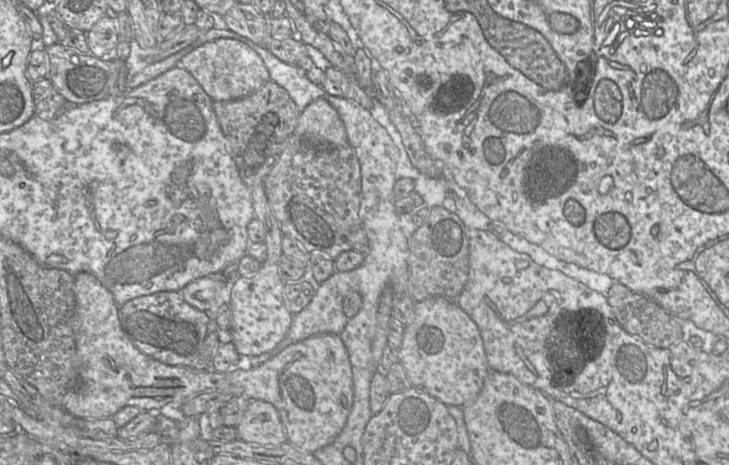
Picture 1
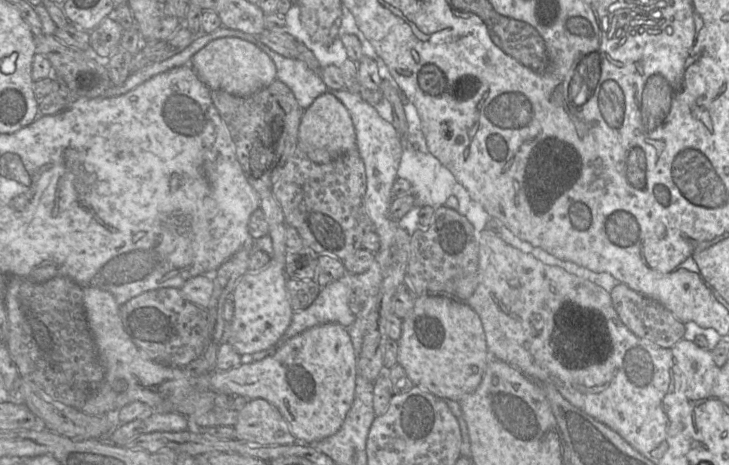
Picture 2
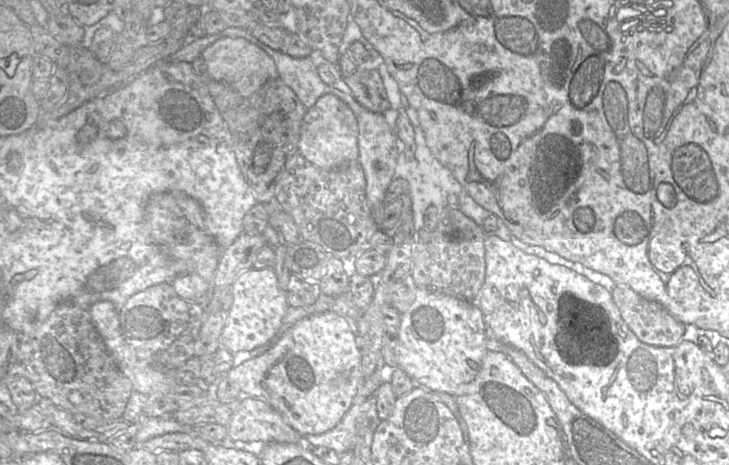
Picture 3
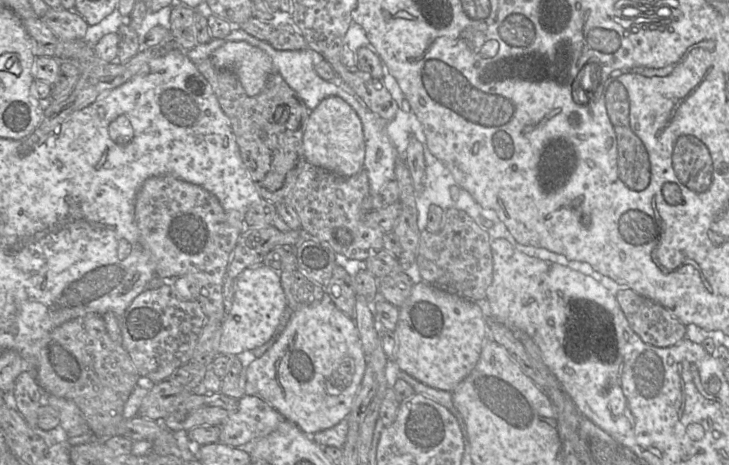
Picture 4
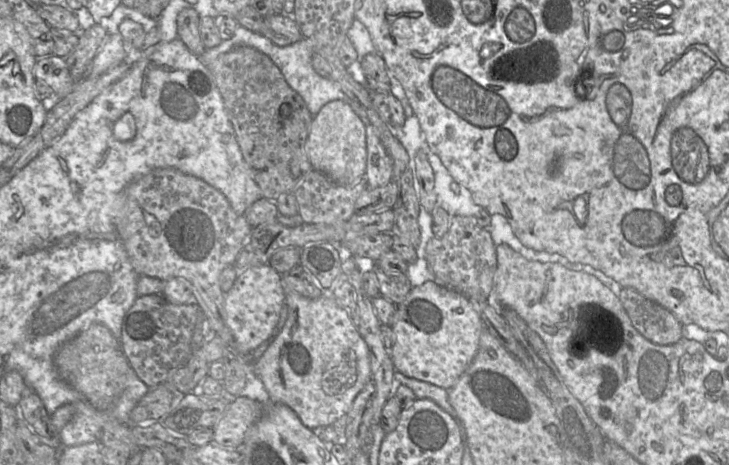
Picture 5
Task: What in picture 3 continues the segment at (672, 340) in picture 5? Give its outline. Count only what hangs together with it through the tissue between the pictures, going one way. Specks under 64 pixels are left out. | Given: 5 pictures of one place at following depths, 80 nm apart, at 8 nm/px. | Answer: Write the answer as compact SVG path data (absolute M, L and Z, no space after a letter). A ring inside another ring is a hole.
M616 285L611 294L624 322L641 342L671 347L683 339L686 326L659 303L625 285Z

